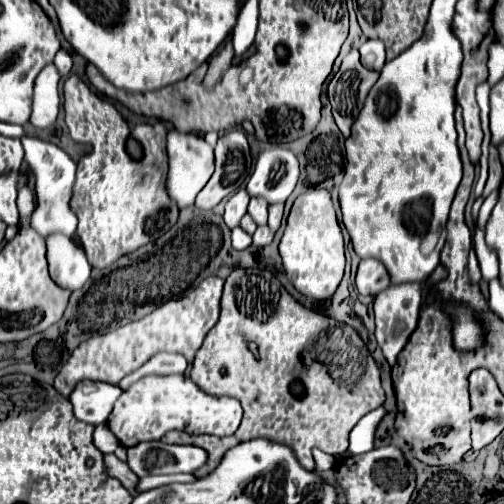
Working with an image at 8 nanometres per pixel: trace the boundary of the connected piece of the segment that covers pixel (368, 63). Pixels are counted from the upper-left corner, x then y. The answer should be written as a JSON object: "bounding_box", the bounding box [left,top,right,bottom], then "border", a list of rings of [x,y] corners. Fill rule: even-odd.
{"bounding_box":[360,40,384,70],"border":[[[366,40],[360,46],[362,64],[370,70],[382,70],[384,66],[384,44],[380,40]]]}

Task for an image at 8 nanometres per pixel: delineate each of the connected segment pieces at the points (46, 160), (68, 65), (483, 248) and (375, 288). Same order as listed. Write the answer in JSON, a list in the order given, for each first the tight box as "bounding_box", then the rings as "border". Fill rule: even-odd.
[{"bounding_box":[22,138,76,238],"border":[[[22,138],[24,146],[24,160],[30,166],[36,182],[36,196],[38,196],[38,208],[30,216],[30,228],[34,228],[42,238],[48,238],[50,234],[64,234],[74,236],[76,232],[76,216],[70,210],[70,196],[72,196],[72,184],[76,174],[76,162],[56,144],[44,142],[40,138]]]},{"bounding_box":[54,50,72,78],"border":[[[58,50],[54,64],[60,70],[60,74],[66,78],[70,74],[70,70],[72,70],[72,56],[66,50]]]},{"bounding_box":[474,230,498,280],"border":[[[476,230],[476,234],[474,234],[474,250],[476,250],[478,262],[482,268],[482,278],[484,280],[498,278],[498,258],[496,258],[496,252],[486,246],[482,230]]]},{"bounding_box":[356,258,390,296],"border":[[[374,258],[360,262],[358,274],[356,274],[356,288],[362,296],[376,296],[388,286],[390,286],[390,276],[388,276],[388,270],[382,266],[382,262]]]}]

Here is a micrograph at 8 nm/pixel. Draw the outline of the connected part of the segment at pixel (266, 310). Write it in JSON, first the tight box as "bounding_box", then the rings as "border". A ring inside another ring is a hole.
{"bounding_box":[162,268,384,478],"border":[[[234,268],[226,278],[220,320],[208,332],[204,344],[196,352],[190,376],[206,394],[236,396],[244,406],[242,424],[232,436],[194,436],[180,430],[164,434],[162,442],[196,444],[210,454],[206,466],[194,472],[198,478],[210,474],[230,448],[254,438],[276,440],[292,448],[298,462],[306,470],[312,470],[312,448],[320,448],[332,456],[342,456],[348,448],[348,434],[356,422],[384,402],[378,366],[360,336],[354,332],[352,346],[346,326],[336,324],[334,320],[330,322],[330,318],[318,312],[306,310],[288,294],[272,272],[258,268]],[[322,332],[328,332],[324,334],[326,342],[340,342],[338,378],[332,378],[324,364],[310,358],[310,350]],[[250,342],[258,346],[256,354],[248,348]]]}

